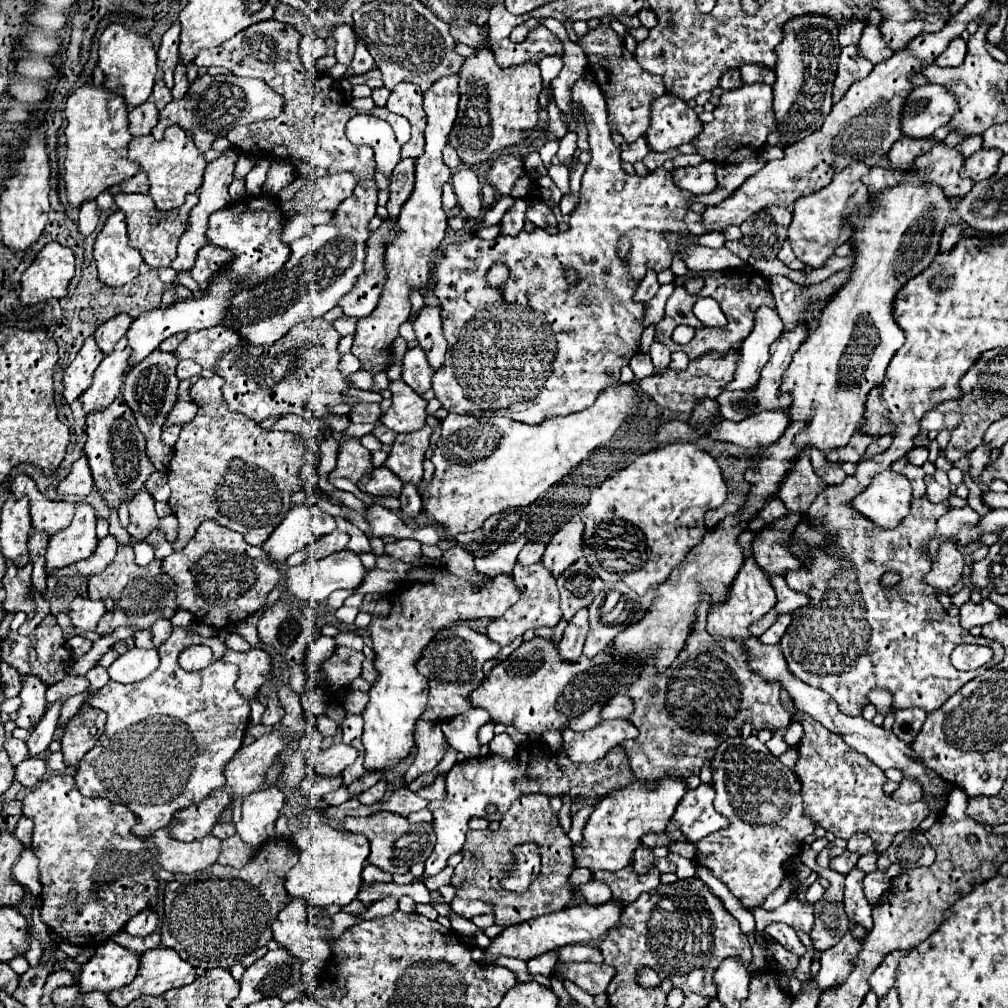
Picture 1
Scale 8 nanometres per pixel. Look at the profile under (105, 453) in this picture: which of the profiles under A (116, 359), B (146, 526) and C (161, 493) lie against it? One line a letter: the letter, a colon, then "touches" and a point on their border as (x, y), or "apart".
A: touches (104, 408)
B: touches (135, 495)
C: touches (147, 479)

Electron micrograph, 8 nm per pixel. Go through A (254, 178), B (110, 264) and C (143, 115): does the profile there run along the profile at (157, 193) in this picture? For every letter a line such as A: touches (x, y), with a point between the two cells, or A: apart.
A: apart
B: apart
C: touches (141, 135)

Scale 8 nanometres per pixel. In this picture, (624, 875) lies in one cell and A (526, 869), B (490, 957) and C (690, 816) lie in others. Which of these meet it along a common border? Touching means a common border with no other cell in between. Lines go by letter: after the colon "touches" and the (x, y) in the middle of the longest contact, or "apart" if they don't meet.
A: apart
B: touches (619, 902)
C: apart

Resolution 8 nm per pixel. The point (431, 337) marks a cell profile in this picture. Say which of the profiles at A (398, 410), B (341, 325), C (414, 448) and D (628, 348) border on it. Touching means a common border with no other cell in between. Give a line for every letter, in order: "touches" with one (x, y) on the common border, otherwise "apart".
A: apart
B: apart
C: apart
D: touches (445, 338)

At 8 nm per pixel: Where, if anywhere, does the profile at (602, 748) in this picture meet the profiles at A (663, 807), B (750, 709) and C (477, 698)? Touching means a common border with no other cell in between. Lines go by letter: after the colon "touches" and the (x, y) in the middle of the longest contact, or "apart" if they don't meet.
A: apart
B: touches (635, 728)
C: touches (581, 731)

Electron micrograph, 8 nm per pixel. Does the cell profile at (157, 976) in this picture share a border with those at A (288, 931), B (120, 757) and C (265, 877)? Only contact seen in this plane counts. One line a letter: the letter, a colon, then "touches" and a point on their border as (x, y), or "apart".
A: apart
B: apart
C: touches (179, 955)

